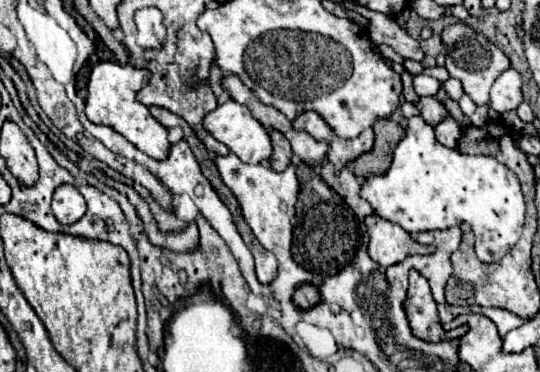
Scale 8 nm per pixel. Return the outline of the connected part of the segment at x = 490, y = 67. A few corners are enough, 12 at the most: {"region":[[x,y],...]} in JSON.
{"region":[[447,26],[445,68],[477,106],[511,66],[481,32]]}

